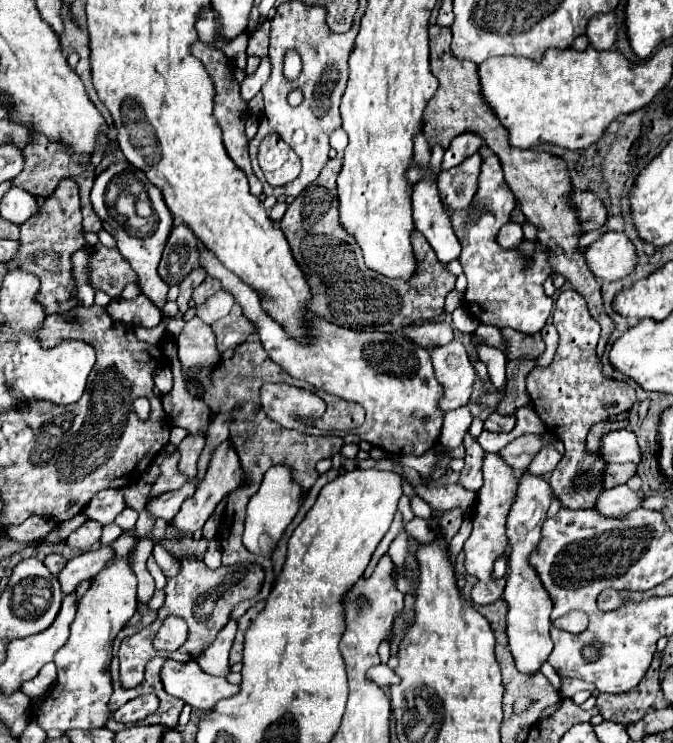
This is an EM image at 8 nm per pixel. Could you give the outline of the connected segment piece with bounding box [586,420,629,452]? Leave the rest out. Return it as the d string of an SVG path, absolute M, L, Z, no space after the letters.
M623 420L619 422L600 422L593 426L589 431L586 439L586 446L589 452L598 452L600 449L601 439L605 434L611 431L627 429L628 421Z

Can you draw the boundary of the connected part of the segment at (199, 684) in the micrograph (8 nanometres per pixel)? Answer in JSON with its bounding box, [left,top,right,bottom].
[161,660,241,712]

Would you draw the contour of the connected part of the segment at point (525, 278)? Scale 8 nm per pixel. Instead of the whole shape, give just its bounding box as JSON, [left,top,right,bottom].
[457,154,553,334]

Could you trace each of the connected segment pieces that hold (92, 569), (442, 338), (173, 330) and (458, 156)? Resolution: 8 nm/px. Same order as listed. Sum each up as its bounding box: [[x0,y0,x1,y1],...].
[[57,545,113,594],[403,322,453,348],[162,314,185,339],[441,132,483,170]]

